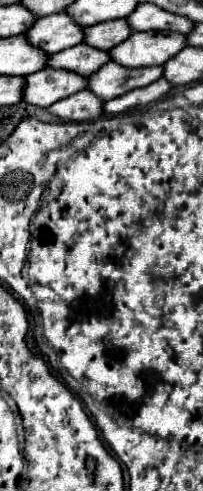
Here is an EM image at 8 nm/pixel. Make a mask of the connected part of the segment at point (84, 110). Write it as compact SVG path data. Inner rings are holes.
M90 90L76 92L64 100L54 102L50 108L50 114L62 118L62 120L72 120L72 122L84 122L84 120L96 120L104 114L104 100L92 94Z

